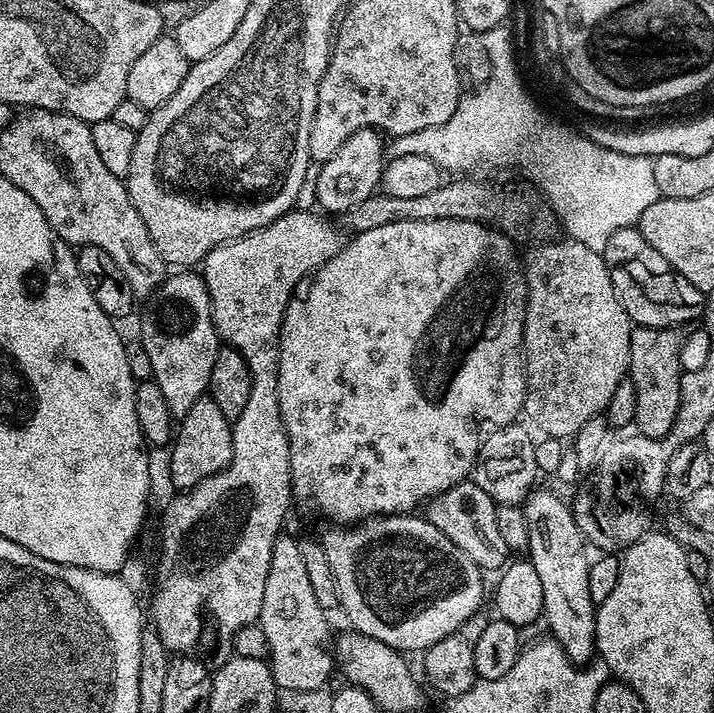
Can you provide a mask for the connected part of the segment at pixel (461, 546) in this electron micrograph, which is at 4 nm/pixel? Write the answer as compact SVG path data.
M466 479L458 486L428 501L426 518L434 526L438 526L438 530L442 530L442 534L446 534L446 538L450 538L450 542L454 542L454 546L458 546L458 550L466 554L466 558L473 560L485 573L496 574L510 560L508 547L498 530L497 507L490 494L482 490L482 486L473 484L471 479Z

